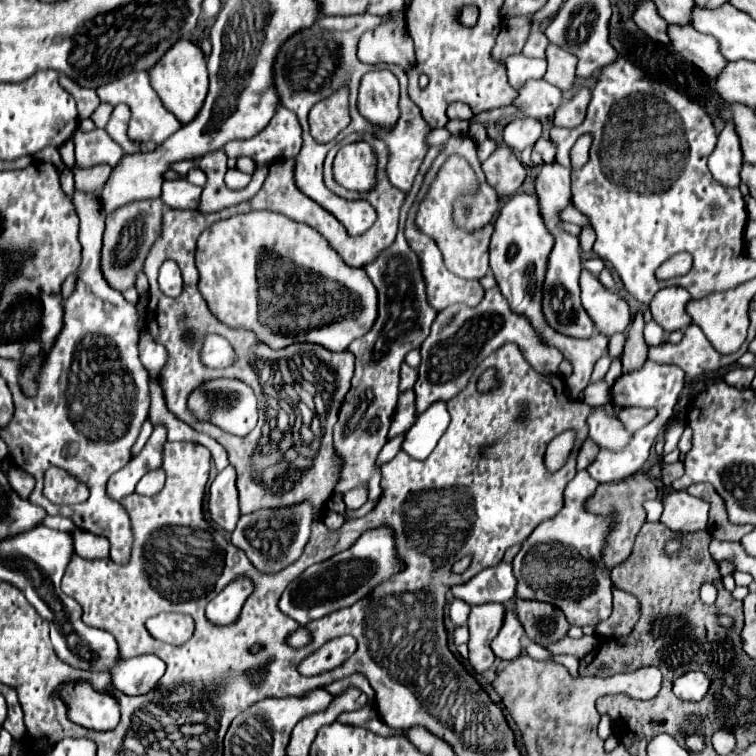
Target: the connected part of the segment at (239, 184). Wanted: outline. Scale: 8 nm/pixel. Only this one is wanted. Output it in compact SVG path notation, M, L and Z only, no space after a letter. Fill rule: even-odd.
M229 169L225 175L225 183L229 189L243 189L249 181L251 181L251 177L241 173L239 169Z

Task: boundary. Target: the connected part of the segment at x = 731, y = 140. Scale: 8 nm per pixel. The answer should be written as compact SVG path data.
M725 125L717 139L717 147L709 157L709 171L715 181L721 181L721 185L737 189L741 179L739 179L739 167L743 163L741 157L741 147L737 141L737 133Z

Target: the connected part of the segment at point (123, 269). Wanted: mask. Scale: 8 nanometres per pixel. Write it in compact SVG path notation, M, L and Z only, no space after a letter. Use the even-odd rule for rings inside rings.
M135 201L115 209L113 217L105 221L105 235L103 235L103 251L101 251L101 271L113 289L125 291L133 287L135 273L143 269L143 261L161 231L161 211L163 201Z

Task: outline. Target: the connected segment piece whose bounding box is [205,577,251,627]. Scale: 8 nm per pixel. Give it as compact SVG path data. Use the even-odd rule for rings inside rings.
M241 577L233 583L229 583L209 605L205 615L209 617L209 623L217 627L227 627L233 625L239 619L241 607L249 595L249 585L251 581Z

